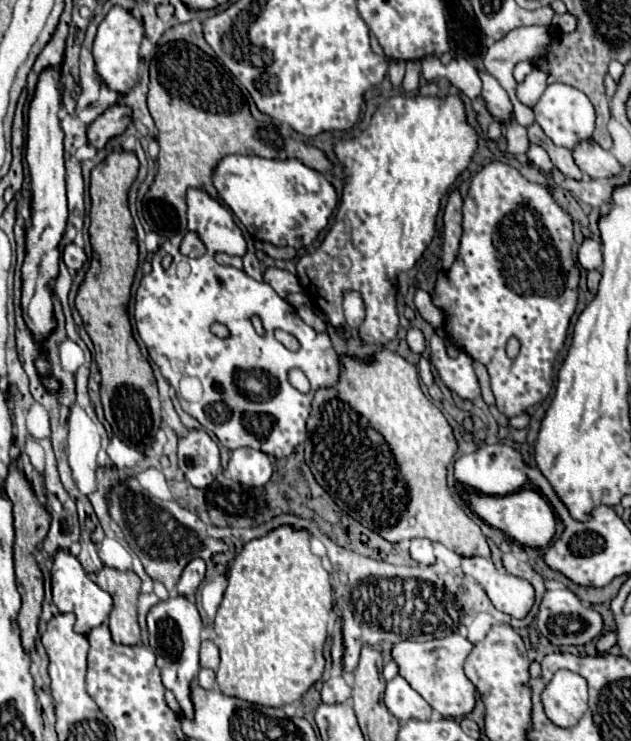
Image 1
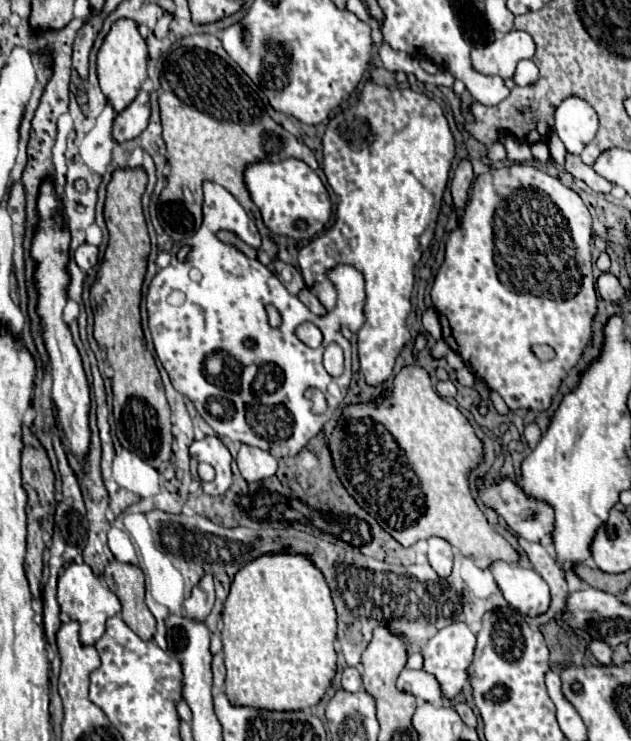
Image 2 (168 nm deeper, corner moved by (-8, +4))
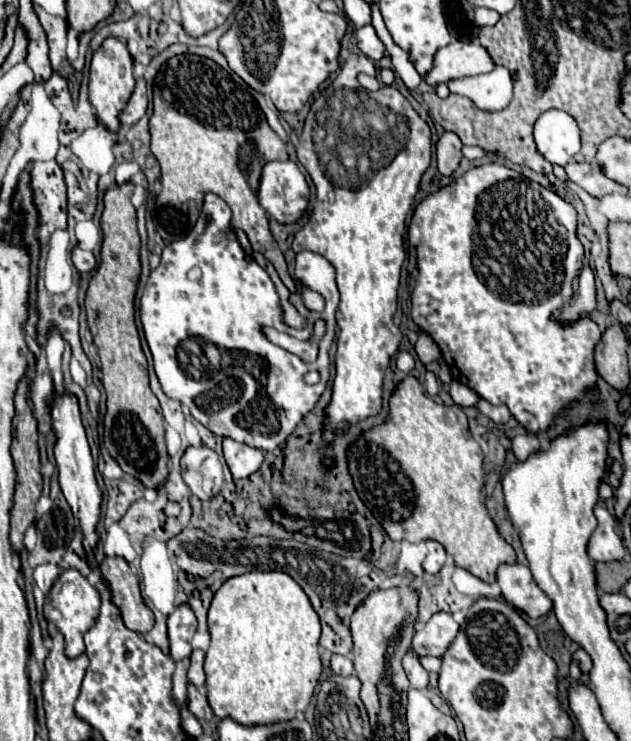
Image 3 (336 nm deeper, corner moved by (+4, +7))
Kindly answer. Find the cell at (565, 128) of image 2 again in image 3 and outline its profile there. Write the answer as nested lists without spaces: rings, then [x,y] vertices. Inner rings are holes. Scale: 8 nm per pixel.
[[[552,108],[536,120],[534,142],[548,162],[564,166],[580,150],[580,126],[568,112]]]

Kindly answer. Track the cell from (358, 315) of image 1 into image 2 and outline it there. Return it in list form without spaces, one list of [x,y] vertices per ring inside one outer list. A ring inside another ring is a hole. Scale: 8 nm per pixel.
[[[208,181],[204,183],[204,221],[202,221],[202,227],[188,239],[188,245],[192,245],[192,253],[188,255],[188,261],[180,263],[176,259],[176,247],[172,247],[170,265],[166,269],[160,269],[150,283],[146,307],[148,307],[148,327],[152,333],[152,341],[154,341],[158,359],[162,361],[162,367],[166,369],[174,389],[186,395],[194,403],[200,417],[220,437],[226,437],[230,441],[240,441],[244,445],[260,447],[274,457],[292,457],[308,443],[310,437],[314,437],[324,427],[326,421],[330,421],[330,417],[334,415],[334,411],[340,407],[340,403],[346,397],[352,378],[352,349],[350,341],[342,337],[338,329],[345,325],[352,333],[357,333],[364,324],[365,315],[362,311],[364,279],[352,265],[336,265],[334,269],[330,269],[326,275],[336,289],[336,307],[328,312],[326,317],[314,317],[308,311],[308,307],[302,301],[298,301],[298,297],[290,295],[284,289],[284,285],[266,265],[262,265],[258,259],[248,259],[234,245],[224,245],[220,239],[216,239],[216,231],[220,229],[234,231],[250,247],[260,247],[260,233],[254,221],[242,209],[242,205],[224,187]],[[266,305],[274,305],[282,313],[284,323],[280,327],[268,325]],[[304,321],[314,321],[324,333],[324,341],[318,349],[310,349],[298,337],[294,337],[292,331],[296,329],[296,325]],[[246,339],[252,341],[250,347],[244,345]],[[332,341],[336,341],[344,349],[346,371],[340,377],[330,377],[326,369],[322,367],[324,347]],[[214,351],[226,351],[236,361],[216,361],[216,363],[206,361],[206,357],[212,355]],[[308,387],[316,387],[326,395],[328,409],[324,415],[314,415],[310,411],[310,403],[304,399],[304,391]]]

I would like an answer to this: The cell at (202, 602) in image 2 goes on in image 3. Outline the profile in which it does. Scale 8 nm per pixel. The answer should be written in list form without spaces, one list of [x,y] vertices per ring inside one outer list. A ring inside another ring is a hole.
[[[180,604],[168,616],[168,638],[170,638],[170,656],[182,660],[190,656],[190,640],[196,632],[196,616],[188,604]]]

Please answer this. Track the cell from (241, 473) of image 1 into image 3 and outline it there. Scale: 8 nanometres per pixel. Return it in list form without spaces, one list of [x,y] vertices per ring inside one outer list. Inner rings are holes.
[[[224,438],[222,446],[224,446],[224,460],[226,460],[234,480],[248,478],[250,474],[254,474],[264,460],[262,450],[234,442],[230,438]]]

